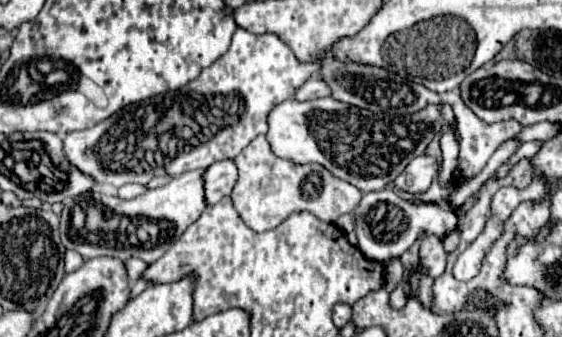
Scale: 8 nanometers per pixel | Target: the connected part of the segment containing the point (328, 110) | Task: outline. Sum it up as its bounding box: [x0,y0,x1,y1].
[266,97,446,193]

